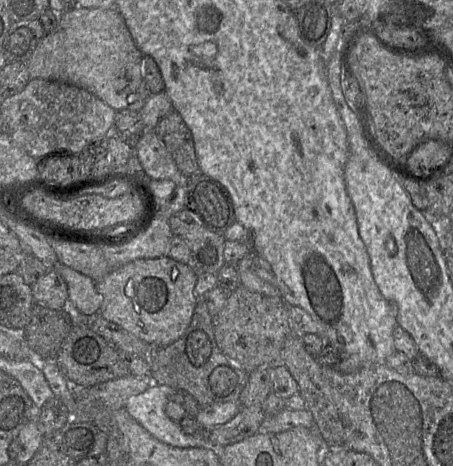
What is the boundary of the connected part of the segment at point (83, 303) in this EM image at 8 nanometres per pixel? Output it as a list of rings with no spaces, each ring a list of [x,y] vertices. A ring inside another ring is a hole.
[[[59,261],[52,268],[66,282],[69,303],[83,315],[99,313],[103,297],[96,291],[95,281]]]

